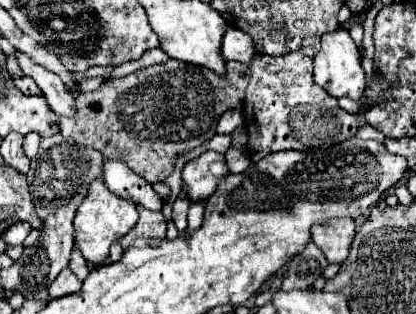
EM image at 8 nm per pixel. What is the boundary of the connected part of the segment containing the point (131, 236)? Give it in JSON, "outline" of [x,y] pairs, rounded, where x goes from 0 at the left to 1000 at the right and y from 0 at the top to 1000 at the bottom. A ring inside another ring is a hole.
{"outline":[[[332,650],[332,675],[337,675],[332,713],[303,752],[293,752],[293,764],[288,764],[288,777],[298,790],[322,777],[322,764],[332,764],[332,758],[380,758],[380,764],[389,764],[399,752],[399,701],[385,675],[365,675],[356,662],[341,662],[337,650]]]}

